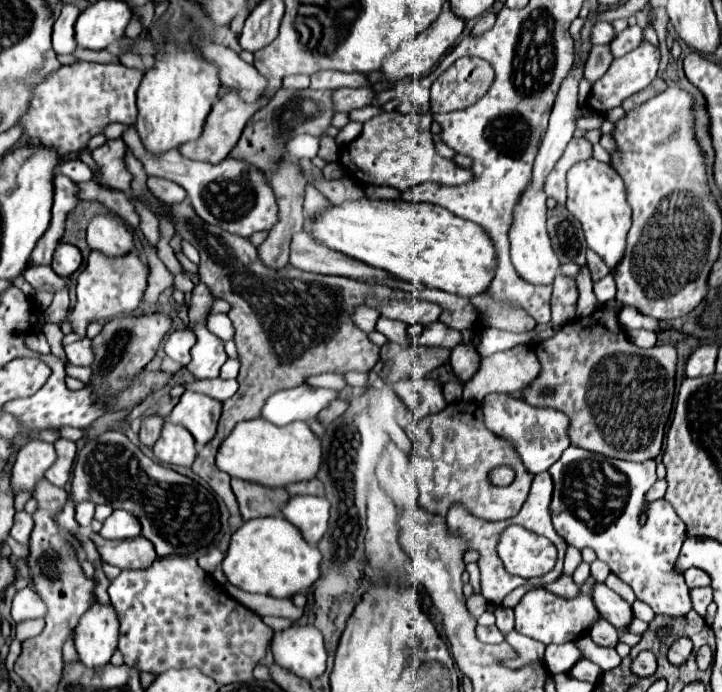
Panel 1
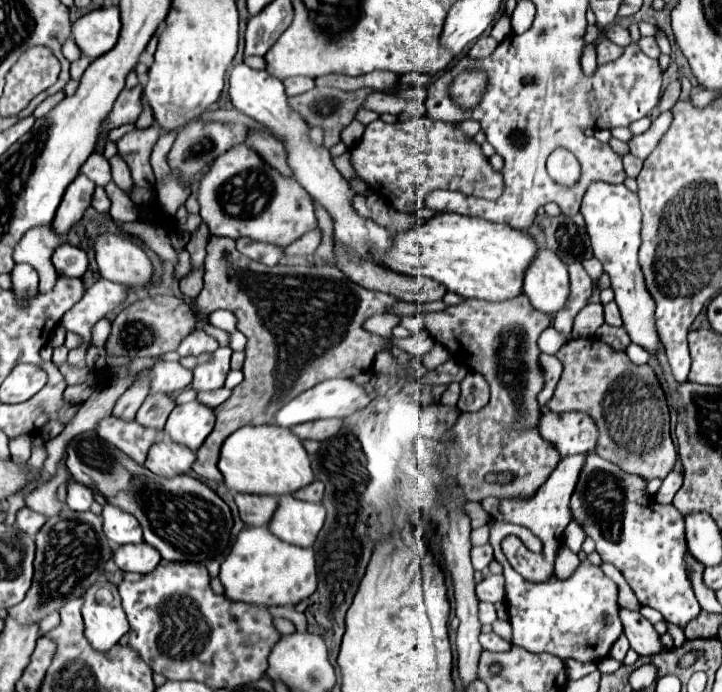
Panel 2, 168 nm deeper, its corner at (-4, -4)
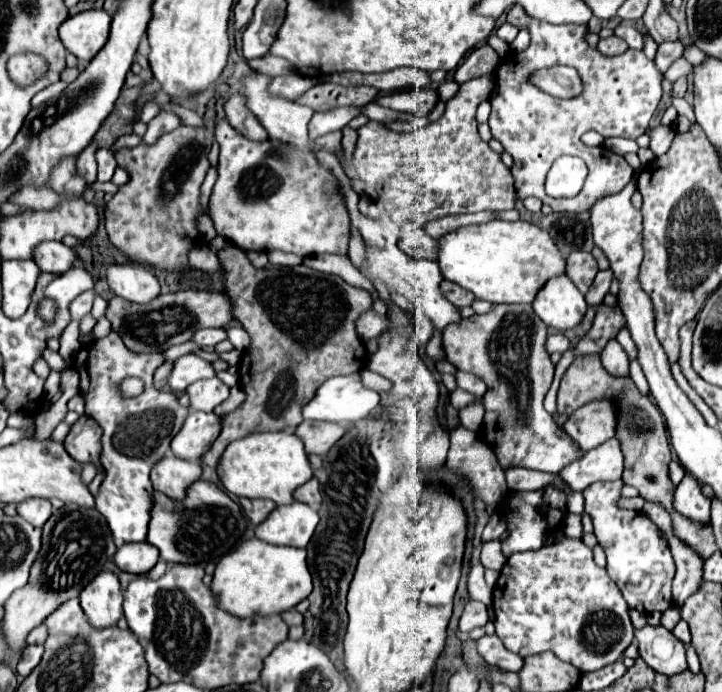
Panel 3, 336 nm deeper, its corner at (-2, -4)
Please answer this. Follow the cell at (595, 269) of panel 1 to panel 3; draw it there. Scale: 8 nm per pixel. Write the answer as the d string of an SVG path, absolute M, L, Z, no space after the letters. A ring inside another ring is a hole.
M610 269L608 271L598 271L598 275L596 275L596 279L594 279L594 283L592 283L592 287L590 287L588 295L586 295L588 305L602 303L604 295L610 289L610 283L612 283L612 271Z

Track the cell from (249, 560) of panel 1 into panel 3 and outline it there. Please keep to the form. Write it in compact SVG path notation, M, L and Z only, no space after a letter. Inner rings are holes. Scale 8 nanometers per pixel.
M258 537L244 539L236 551L224 555L216 565L210 585L218 605L236 617L272 615L296 607L312 591L306 549L270 545Z

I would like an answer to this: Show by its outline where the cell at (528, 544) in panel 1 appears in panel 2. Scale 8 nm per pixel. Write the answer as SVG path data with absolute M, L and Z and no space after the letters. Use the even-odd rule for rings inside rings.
M492 521L490 523L490 543L494 547L494 557L502 563L504 579L506 579L506 609L512 625L512 645L522 647L530 653L550 653L560 659L576 659L576 661L594 661L608 657L612 645L622 635L620 623L620 605L618 605L618 587L612 579L608 579L600 567L592 565L588 559L580 561L578 569L566 579L558 581L558 577L550 577L544 583L524 581L520 573L510 567L506 555L502 553L502 539L508 535L516 535L522 543L534 553L542 551L540 539L525 527Z

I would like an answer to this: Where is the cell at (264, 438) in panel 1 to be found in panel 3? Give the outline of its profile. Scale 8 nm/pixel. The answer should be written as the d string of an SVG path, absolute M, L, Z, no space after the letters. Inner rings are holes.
M264 431L252 433L242 439L232 441L220 457L218 477L226 491L236 497L256 497L274 499L276 505L288 505L294 501L292 493L310 481L312 467L308 463L302 441L288 431Z

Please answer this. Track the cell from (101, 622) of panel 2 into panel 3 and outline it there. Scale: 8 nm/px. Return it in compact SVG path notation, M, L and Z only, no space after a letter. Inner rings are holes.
M106 571L96 575L80 595L82 611L94 629L116 627L118 619L124 615L122 601L124 599L118 577Z

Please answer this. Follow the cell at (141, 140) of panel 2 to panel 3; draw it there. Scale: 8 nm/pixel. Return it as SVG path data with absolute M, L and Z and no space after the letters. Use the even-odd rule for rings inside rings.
M160 111L160 113L148 123L148 131L146 131L146 135L142 137L142 141L144 141L146 145L152 145L152 143L158 141L164 133L174 131L174 129L180 127L180 125L182 125L182 121L180 121L174 113L170 113L170 111Z

